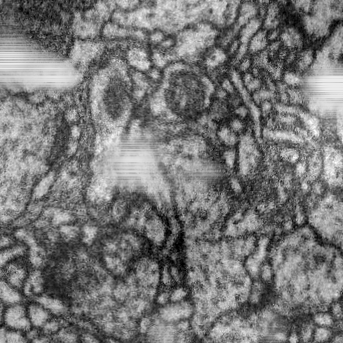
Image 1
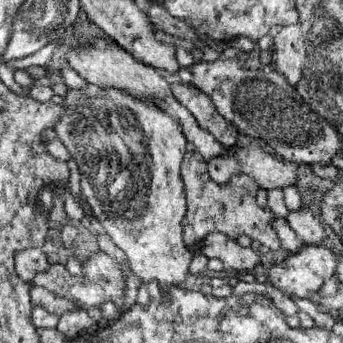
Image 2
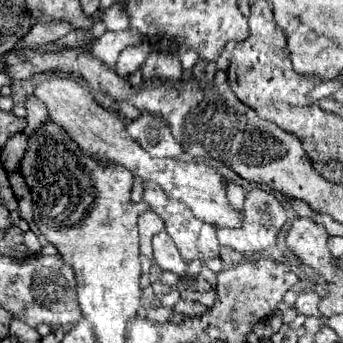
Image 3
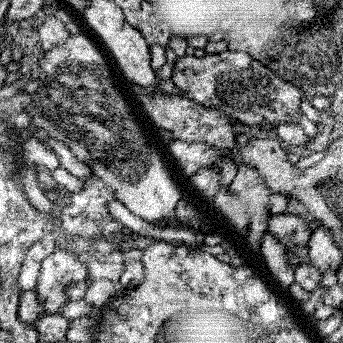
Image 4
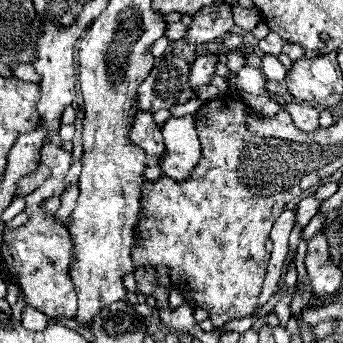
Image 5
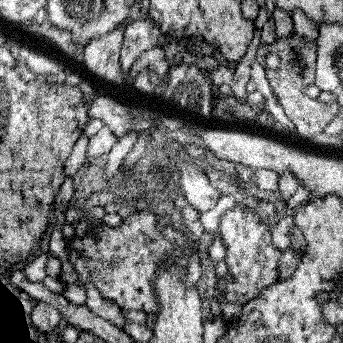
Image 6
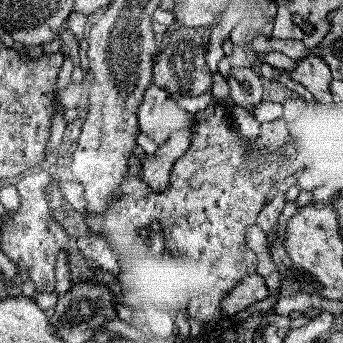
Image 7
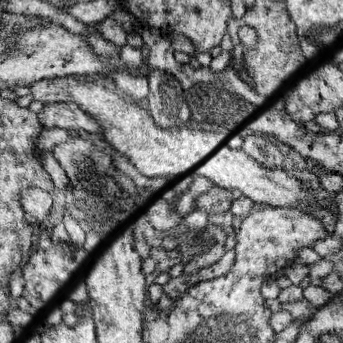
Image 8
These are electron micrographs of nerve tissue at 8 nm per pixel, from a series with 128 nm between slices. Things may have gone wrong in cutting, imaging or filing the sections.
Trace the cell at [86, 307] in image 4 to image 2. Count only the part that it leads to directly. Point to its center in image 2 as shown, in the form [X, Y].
[72, 324]

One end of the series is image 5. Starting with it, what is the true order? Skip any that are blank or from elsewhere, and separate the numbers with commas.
5, 7, 1, 6, 8, 3, 2, 4

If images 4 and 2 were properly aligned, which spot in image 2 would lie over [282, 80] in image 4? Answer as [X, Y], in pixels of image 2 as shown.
[305, 113]

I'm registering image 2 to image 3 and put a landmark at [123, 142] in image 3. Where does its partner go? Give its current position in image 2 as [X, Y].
[175, 106]

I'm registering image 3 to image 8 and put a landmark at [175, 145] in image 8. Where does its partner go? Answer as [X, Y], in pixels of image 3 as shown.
[155, 165]

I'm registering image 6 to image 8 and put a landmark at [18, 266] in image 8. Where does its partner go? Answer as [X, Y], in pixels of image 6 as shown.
[39, 256]

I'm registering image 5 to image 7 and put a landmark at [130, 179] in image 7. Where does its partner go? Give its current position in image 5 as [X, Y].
[137, 207]

